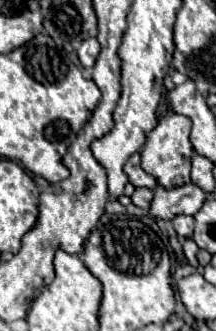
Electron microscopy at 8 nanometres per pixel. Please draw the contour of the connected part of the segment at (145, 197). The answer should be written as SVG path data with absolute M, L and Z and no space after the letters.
M137 188L137 190L135 190L135 194L131 196L131 200L133 200L133 204L135 204L137 208L149 210L151 200L153 200L153 192L151 192L151 190L147 190L147 188Z

